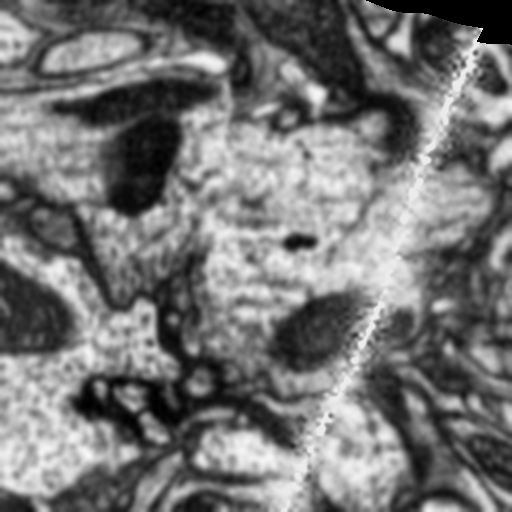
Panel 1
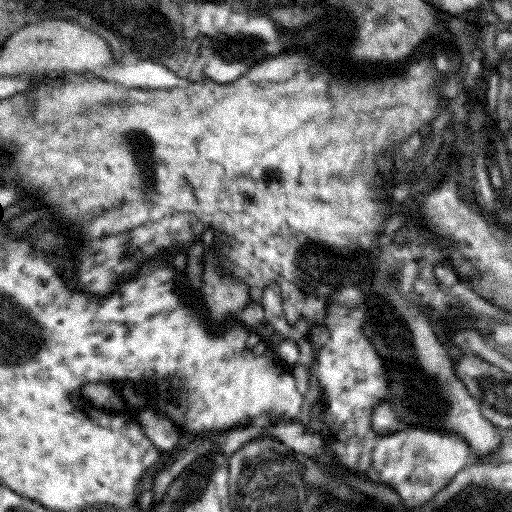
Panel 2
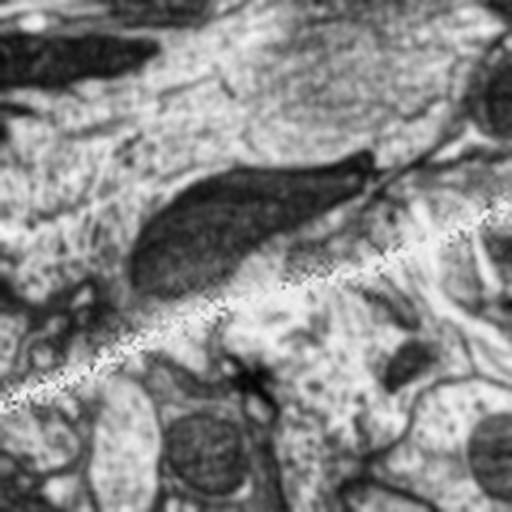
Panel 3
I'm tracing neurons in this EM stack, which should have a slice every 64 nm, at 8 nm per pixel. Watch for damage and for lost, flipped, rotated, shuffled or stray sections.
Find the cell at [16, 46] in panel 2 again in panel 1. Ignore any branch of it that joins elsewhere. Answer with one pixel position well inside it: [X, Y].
[88, 51]

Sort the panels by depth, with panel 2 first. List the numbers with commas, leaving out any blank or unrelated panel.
2, 1, 3

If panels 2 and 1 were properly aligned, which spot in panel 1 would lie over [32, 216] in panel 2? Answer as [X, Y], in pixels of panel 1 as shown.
[62, 201]

